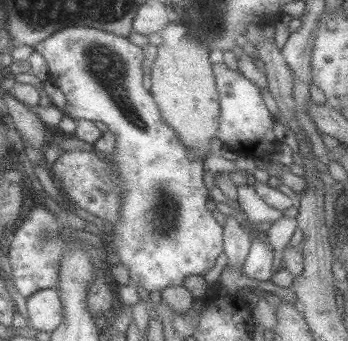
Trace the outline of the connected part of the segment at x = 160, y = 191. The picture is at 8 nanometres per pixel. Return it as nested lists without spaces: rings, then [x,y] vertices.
[[[80,25],[67,26],[57,30],[50,37],[39,42],[34,50],[42,54],[44,59],[46,59],[46,63],[48,63],[48,80],[52,85],[62,90],[62,93],[66,96],[66,100],[68,100],[66,115],[75,120],[86,119],[94,122],[100,120],[100,122],[104,122],[108,126],[109,132],[114,134],[116,138],[115,154],[101,154],[104,159],[115,164],[115,171],[121,176],[121,181],[123,182],[122,209],[120,209],[121,219],[113,223],[112,233],[108,236],[108,240],[106,240],[106,245],[109,246],[109,250],[114,254],[111,258],[112,262],[118,261],[124,264],[130,270],[131,284],[134,284],[136,287],[142,286],[149,291],[158,290],[162,292],[167,286],[172,286],[173,284],[183,286],[183,280],[186,276],[196,274],[204,276],[214,266],[216,258],[223,252],[223,227],[213,218],[212,212],[206,209],[206,202],[209,200],[208,191],[204,185],[203,161],[206,159],[206,156],[191,156],[188,153],[188,149],[184,147],[184,143],[180,141],[180,137],[176,135],[176,131],[162,121],[162,112],[158,108],[158,104],[154,101],[150,90],[147,91],[143,86],[143,67],[147,64],[144,58],[144,49],[130,42],[128,37],[121,37],[120,35],[94,28],[93,26]]]

